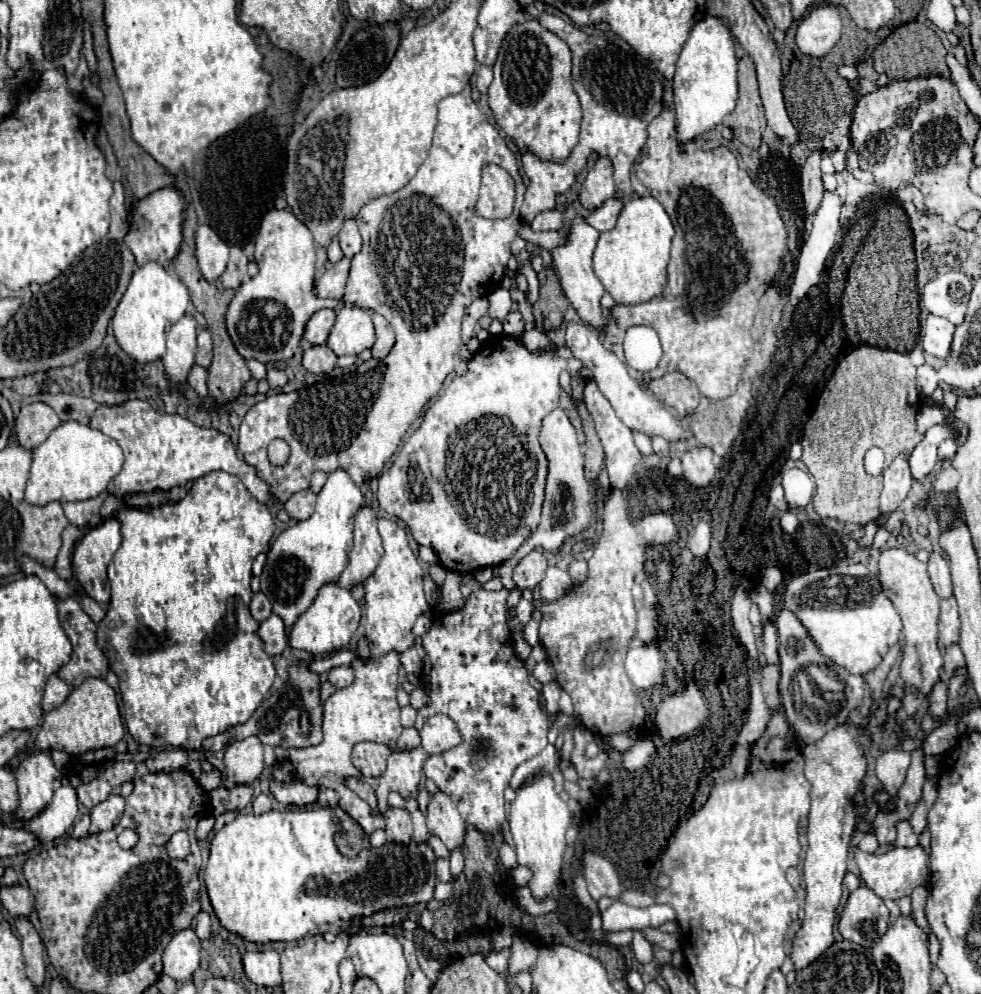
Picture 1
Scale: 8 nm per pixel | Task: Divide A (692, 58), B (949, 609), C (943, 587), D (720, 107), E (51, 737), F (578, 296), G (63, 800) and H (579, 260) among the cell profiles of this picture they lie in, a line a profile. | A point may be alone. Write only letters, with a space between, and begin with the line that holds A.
A D
B
C
E
F H
G

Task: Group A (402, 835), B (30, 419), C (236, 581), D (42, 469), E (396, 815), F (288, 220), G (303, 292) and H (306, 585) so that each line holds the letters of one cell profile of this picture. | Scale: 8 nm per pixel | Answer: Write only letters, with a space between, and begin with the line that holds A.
A E
B
C
D
F G
H

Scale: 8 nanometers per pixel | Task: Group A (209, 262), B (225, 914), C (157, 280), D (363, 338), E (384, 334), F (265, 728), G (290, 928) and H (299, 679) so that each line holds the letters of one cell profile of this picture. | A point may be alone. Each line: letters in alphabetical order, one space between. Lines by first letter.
A
B G
C
D
E
F H

